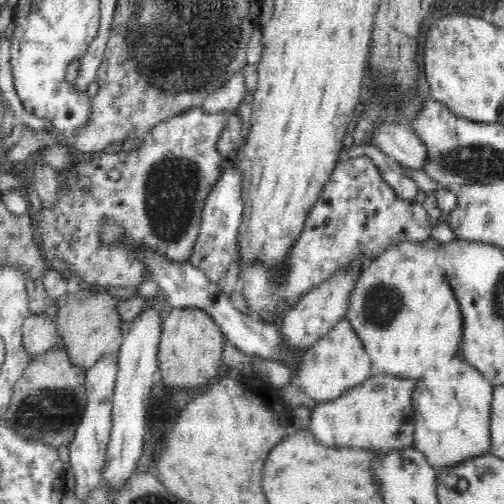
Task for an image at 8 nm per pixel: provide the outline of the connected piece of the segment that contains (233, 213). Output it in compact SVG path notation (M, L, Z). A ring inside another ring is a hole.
M235 165L233 168L224 169L215 183L216 186L210 191L204 203L200 217L199 235L188 261L192 266L202 269L208 279L218 283L230 264L238 258L238 230L244 212L242 171Z

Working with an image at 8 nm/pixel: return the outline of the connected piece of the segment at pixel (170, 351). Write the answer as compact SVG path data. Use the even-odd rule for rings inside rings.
M170 308L164 316L160 338L159 370L168 386L208 386L208 381L224 367L222 350L225 335L214 319L202 309Z

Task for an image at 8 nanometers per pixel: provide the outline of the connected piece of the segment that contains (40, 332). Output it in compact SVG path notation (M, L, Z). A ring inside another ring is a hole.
M46 313L28 315L22 326L22 345L26 353L35 357L55 348L57 322Z

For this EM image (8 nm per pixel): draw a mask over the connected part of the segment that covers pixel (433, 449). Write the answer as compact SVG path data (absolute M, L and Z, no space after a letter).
M454 357L447 362L444 366L422 371L412 396L412 445L426 455L428 463L436 470L490 454L491 402L495 387L465 360Z

